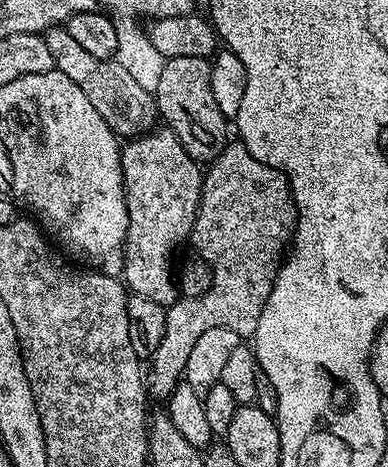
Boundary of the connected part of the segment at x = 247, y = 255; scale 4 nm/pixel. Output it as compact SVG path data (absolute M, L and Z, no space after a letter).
M230 140L214 161L208 162L201 182L201 202L197 208L197 218L193 224L191 245L211 267L213 282L203 295L198 297L181 297L168 306L165 311L163 340L159 347L147 358L147 372L143 384L148 396L161 403L168 402L175 387L182 384L187 367L187 355L191 347L207 331L214 327L227 327L235 331L242 339L252 338L259 327L259 315L271 295L273 281L281 267L283 258L290 248L293 234L297 231L297 205L293 202L293 192L285 174L267 163L259 163L251 151L240 140Z

